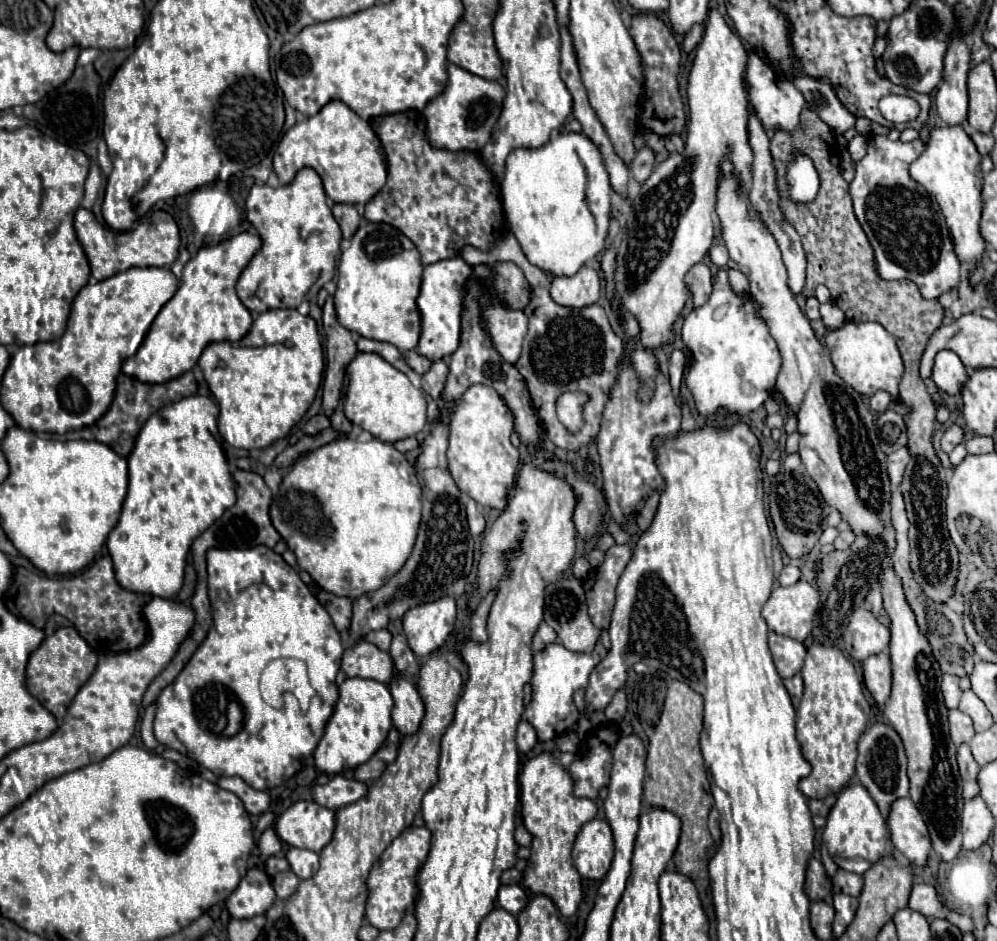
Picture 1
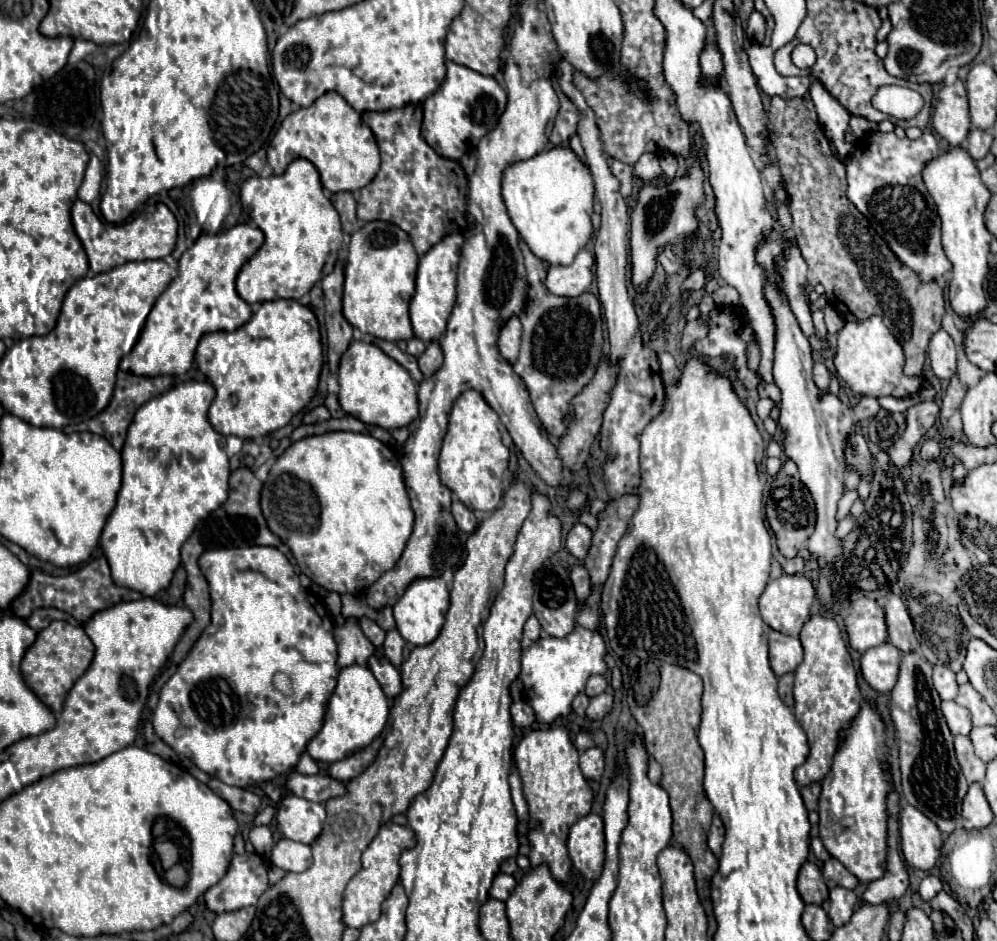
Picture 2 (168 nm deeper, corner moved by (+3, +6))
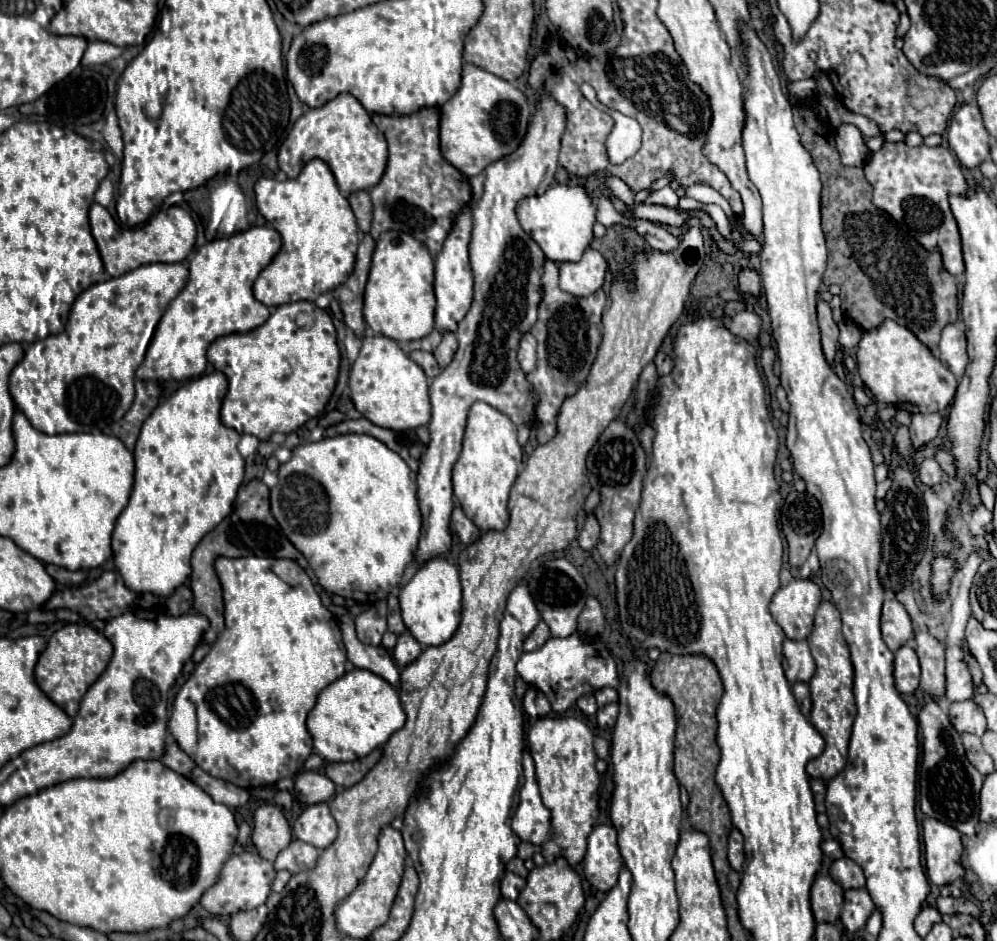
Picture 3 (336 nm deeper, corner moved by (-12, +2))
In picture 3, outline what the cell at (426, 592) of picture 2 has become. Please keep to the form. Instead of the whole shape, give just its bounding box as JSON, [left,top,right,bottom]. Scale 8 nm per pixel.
[399,557,461,645]

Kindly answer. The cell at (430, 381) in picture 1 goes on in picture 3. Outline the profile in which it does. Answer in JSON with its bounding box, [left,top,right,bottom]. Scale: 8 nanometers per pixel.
[433,333,457,369]

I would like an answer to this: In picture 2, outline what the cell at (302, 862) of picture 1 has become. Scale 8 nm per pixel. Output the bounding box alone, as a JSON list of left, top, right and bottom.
[270,839,312,873]

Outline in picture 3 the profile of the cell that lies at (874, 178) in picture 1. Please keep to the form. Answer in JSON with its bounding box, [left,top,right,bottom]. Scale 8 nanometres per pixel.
[865,141,969,275]

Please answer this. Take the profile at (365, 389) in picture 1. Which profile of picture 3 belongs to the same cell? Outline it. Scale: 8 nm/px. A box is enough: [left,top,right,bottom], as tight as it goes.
[349,335,431,431]

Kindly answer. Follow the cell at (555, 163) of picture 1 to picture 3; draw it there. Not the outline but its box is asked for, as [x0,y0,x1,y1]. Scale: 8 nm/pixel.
[517,185,597,263]

